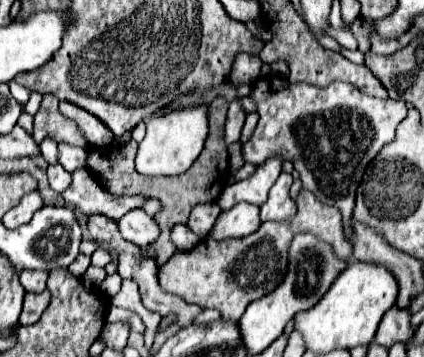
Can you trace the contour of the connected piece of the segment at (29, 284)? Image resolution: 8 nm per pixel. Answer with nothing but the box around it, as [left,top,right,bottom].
[20,270,48,292]

